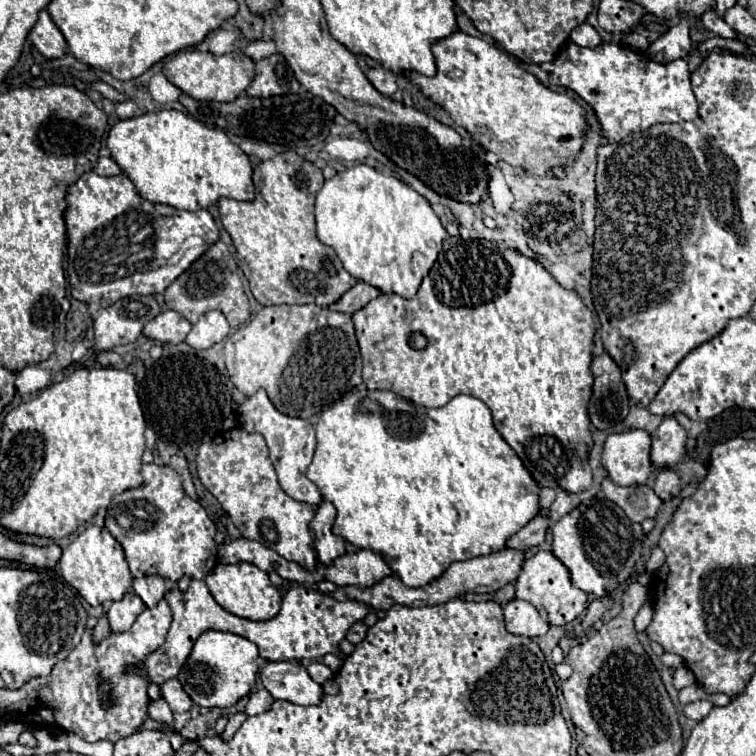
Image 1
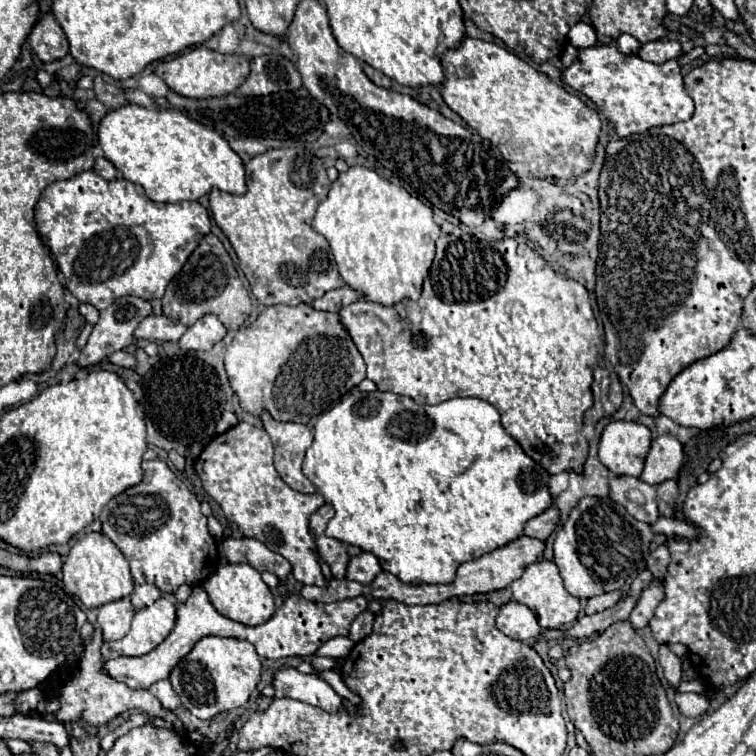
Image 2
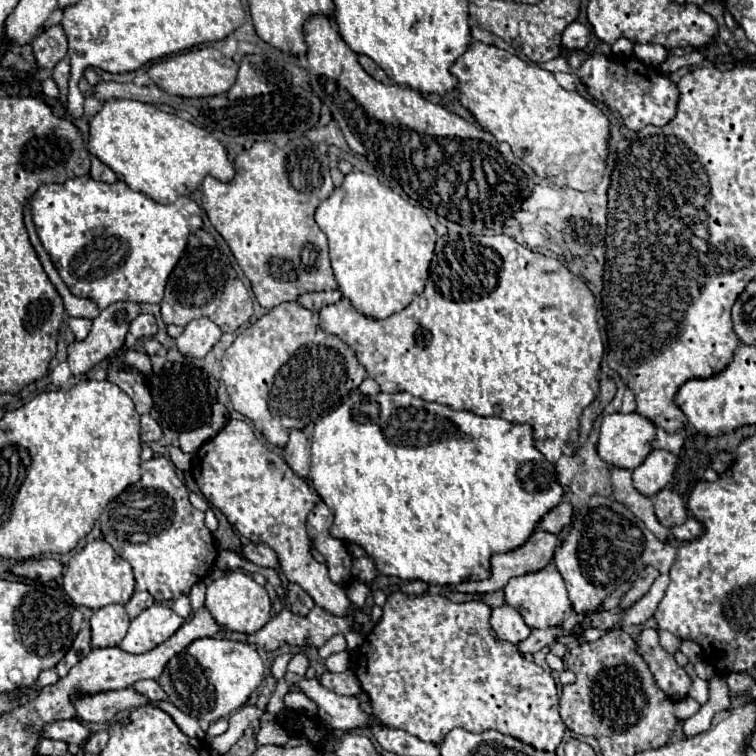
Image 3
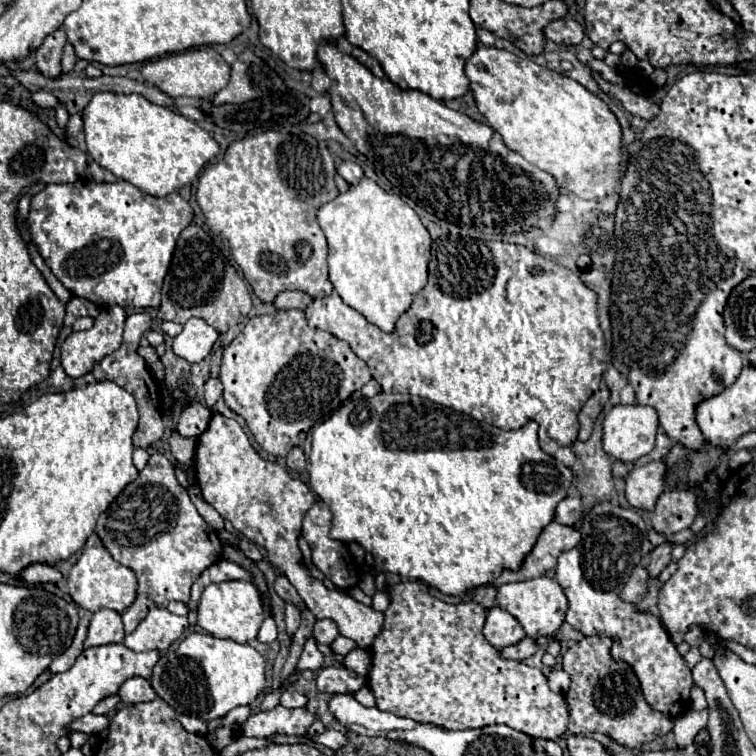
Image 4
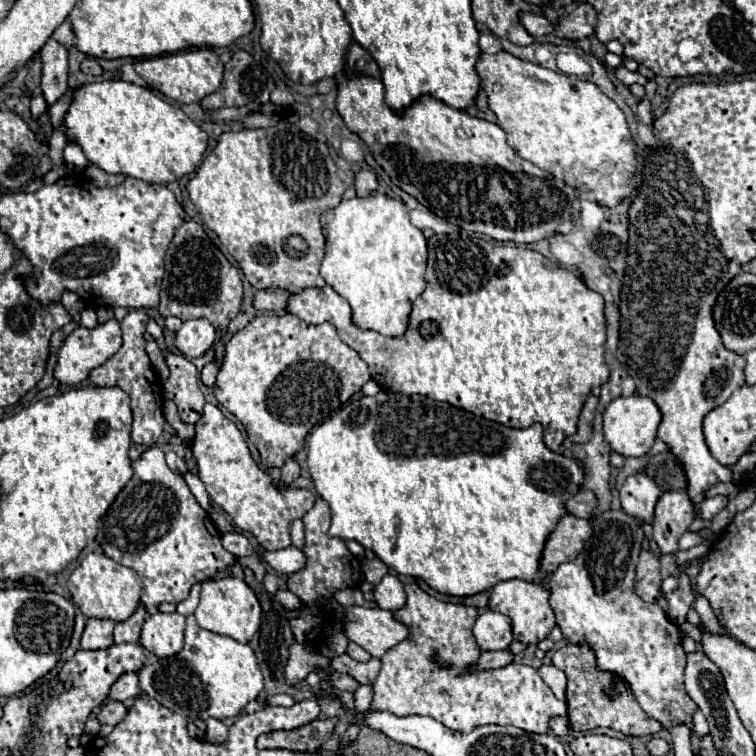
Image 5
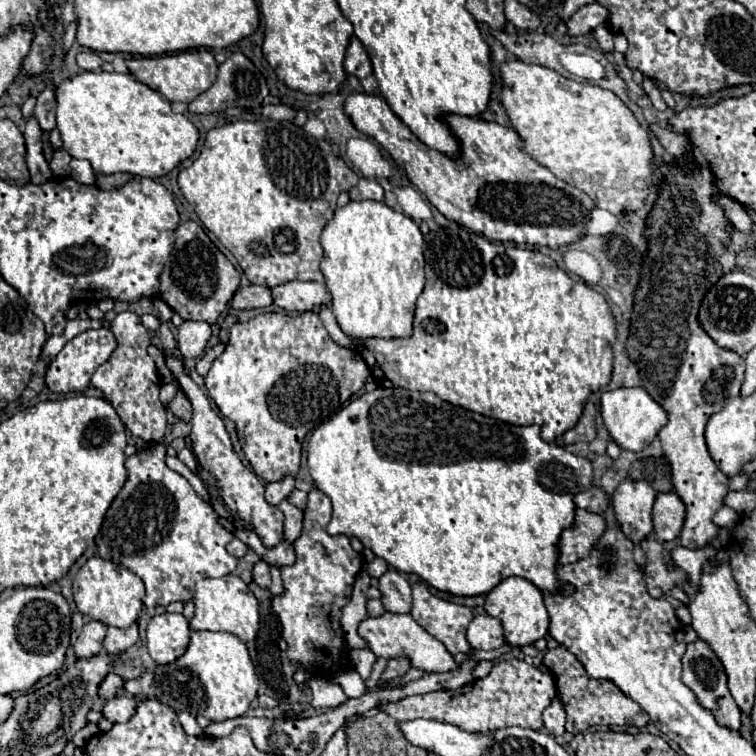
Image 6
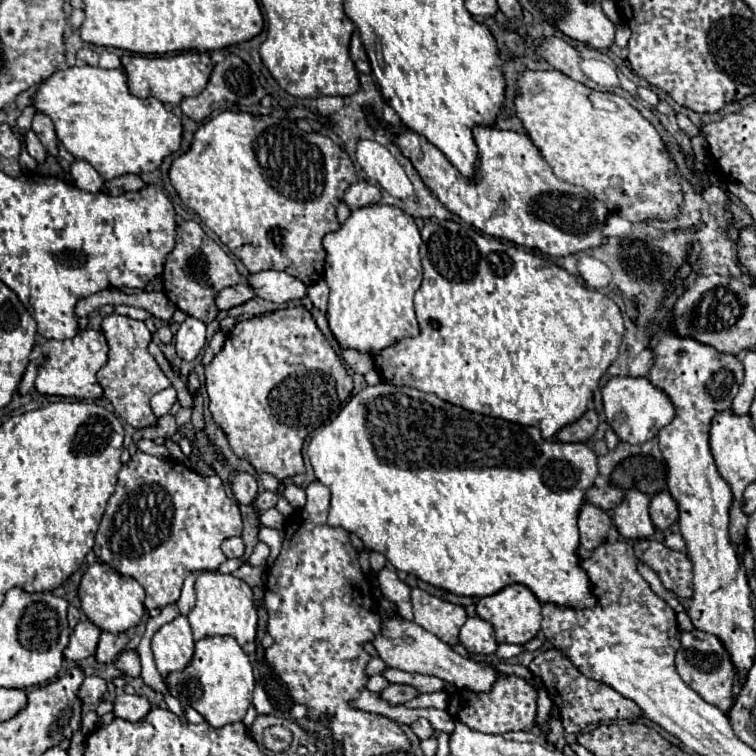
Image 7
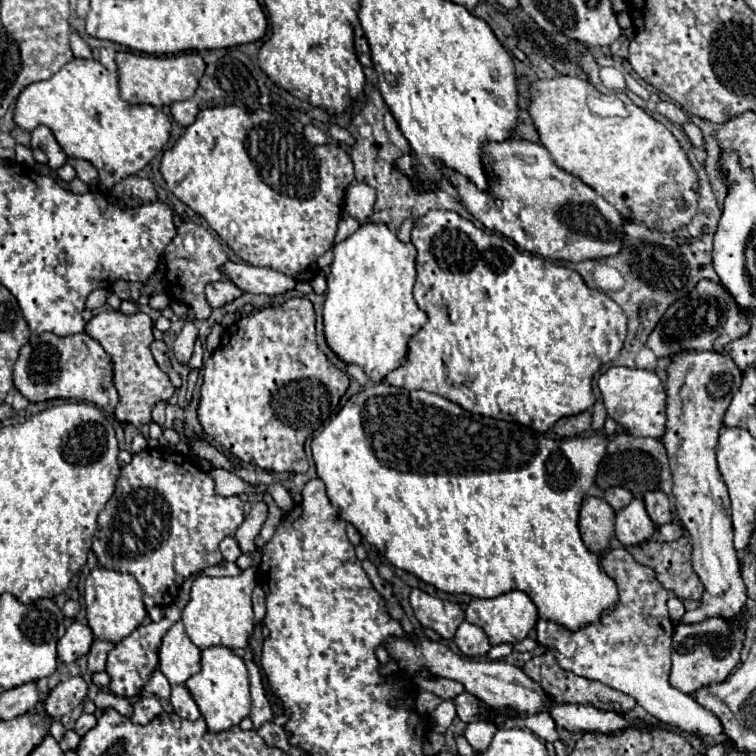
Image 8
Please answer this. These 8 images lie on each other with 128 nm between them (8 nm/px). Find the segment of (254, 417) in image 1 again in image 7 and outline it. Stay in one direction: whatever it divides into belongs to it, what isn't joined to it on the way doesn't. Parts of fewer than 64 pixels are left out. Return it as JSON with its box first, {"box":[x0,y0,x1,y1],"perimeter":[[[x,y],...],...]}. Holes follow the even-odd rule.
{"box":[254,490,278,514],"perimeter":[[[264,490],[262,494],[258,494],[258,498],[254,500],[254,510],[256,510],[256,514],[258,512],[264,512],[264,510],[268,510],[268,508],[274,508],[276,506],[276,500],[278,500],[278,496],[276,496],[276,492],[268,492],[268,490]]]}

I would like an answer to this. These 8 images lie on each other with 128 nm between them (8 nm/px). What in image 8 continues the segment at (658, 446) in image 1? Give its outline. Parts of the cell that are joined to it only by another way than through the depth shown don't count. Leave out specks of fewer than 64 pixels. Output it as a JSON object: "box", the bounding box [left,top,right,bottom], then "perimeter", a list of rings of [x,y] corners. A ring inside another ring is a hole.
{"box":[614,498,656,546],"perimeter":[[[634,498],[626,508],[618,510],[614,530],[622,546],[638,546],[650,540],[652,534],[656,532],[640,498]]]}

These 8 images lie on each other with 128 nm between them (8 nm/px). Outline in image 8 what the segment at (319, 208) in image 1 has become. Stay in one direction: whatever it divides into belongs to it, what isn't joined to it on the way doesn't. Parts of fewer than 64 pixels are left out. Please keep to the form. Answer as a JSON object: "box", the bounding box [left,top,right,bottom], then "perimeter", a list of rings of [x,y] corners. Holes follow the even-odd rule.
{"box":[326,224,428,384],"perimeter":[[[364,224],[350,238],[334,246],[332,270],[326,276],[326,342],[342,362],[360,366],[374,384],[406,362],[410,338],[428,320],[412,296],[416,278],[414,260],[414,246],[400,242],[384,224]]]}

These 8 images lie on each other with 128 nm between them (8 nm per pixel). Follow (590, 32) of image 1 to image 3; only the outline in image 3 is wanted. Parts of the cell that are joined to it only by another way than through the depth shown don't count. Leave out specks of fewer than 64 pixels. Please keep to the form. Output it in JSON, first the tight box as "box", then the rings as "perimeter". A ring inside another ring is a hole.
{"box":[562,22,590,50],"perimeter":[[[580,22],[568,24],[566,30],[562,32],[562,46],[568,50],[582,50],[588,46],[588,42],[590,42],[590,30]]]}

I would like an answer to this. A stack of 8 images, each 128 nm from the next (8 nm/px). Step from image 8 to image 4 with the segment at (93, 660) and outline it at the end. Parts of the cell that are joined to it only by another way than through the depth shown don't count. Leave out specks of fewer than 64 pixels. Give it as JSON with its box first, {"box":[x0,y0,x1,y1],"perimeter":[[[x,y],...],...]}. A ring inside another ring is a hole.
{"box":[122,596,148,634],"perimeter":[[[136,596],[134,604],[122,614],[122,622],[124,622],[124,632],[130,634],[148,614],[148,598],[144,596]]]}

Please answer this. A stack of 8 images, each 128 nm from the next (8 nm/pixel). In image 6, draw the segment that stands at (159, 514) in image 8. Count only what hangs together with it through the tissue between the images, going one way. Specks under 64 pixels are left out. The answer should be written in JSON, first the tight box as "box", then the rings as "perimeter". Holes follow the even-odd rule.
{"box":[96,444,238,608],"perimeter":[[[154,444],[126,458],[128,480],[122,486],[120,494],[110,504],[104,524],[96,536],[100,558],[128,568],[144,582],[146,594],[143,604],[148,608],[168,606],[170,602],[176,602],[176,600],[182,600],[182,602],[192,600],[194,584],[198,580],[226,576],[234,572],[238,562],[234,556],[226,552],[226,544],[234,538],[234,532],[220,524],[220,518],[214,512],[214,508],[194,492],[194,488],[188,484],[184,476],[170,470],[164,458],[166,458],[164,444]]]}

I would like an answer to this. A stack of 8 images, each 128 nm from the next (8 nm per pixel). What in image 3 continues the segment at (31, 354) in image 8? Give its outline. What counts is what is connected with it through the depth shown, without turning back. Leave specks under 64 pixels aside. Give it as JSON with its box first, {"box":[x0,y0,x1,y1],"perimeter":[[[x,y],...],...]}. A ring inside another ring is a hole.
{"box":[68,302,140,376],"perimeter":[[[116,302],[112,306],[108,306],[106,310],[102,310],[98,314],[96,320],[92,320],[92,330],[84,340],[76,340],[68,346],[68,366],[72,370],[74,376],[86,374],[94,364],[100,364],[102,360],[106,360],[108,356],[112,356],[114,352],[118,352],[124,346],[124,338],[128,332],[130,322],[140,314],[140,306],[134,302]]]}

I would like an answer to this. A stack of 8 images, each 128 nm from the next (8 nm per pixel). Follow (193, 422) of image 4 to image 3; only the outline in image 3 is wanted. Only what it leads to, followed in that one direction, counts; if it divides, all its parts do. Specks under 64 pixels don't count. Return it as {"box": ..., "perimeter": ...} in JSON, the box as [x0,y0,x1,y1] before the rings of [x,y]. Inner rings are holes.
{"box":[180,424,216,454],"perimeter":[[[204,424],[202,428],[194,428],[194,430],[184,430],[180,432],[180,448],[184,452],[194,454],[208,438],[212,438],[212,434],[216,434],[208,424]]]}

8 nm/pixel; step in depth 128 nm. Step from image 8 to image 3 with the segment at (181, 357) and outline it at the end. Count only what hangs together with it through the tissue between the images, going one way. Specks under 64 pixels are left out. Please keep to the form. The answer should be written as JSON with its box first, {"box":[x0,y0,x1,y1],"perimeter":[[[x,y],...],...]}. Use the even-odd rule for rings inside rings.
{"box":[176,318,222,358],"perimeter":[[[208,318],[192,320],[184,332],[176,338],[176,346],[184,356],[192,358],[204,358],[212,346],[220,340],[222,330]]]}

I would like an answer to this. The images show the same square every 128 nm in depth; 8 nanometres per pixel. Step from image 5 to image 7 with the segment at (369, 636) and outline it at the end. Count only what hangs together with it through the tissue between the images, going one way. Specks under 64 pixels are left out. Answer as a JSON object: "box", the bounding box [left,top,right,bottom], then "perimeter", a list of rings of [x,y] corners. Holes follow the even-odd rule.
{"box":[374,618,498,692],"perimeter":[[[388,618],[384,620],[384,630],[374,638],[374,648],[378,650],[380,658],[390,666],[410,674],[428,674],[442,678],[456,688],[466,688],[472,692],[490,692],[498,680],[498,670],[488,662],[476,662],[472,658],[464,658],[454,652],[446,642],[436,638],[434,634],[426,632],[416,622],[408,622],[402,618]],[[404,642],[404,644],[398,644]]]}

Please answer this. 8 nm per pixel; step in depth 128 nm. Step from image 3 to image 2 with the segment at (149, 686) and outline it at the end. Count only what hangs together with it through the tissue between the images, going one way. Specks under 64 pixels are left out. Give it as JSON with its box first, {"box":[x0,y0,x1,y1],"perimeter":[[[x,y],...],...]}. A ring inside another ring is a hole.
{"box":[148,680,180,710],"perimeter":[[[158,680],[158,682],[154,682],[148,690],[162,702],[164,708],[176,710],[176,708],[180,706],[180,700],[176,698],[176,692],[172,690],[172,686],[170,686],[168,680]]]}

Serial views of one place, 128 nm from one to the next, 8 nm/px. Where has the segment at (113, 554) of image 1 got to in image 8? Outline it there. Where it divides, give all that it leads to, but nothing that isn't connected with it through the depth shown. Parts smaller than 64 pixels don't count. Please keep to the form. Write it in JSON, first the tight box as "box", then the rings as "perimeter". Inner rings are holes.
{"box":[84,568,146,644],"perimeter":[[[96,568],[86,578],[84,598],[86,598],[86,618],[88,618],[88,626],[94,634],[94,640],[108,640],[108,642],[116,644],[122,638],[130,636],[146,618],[142,590],[140,590],[136,578],[132,578],[132,574]]]}

